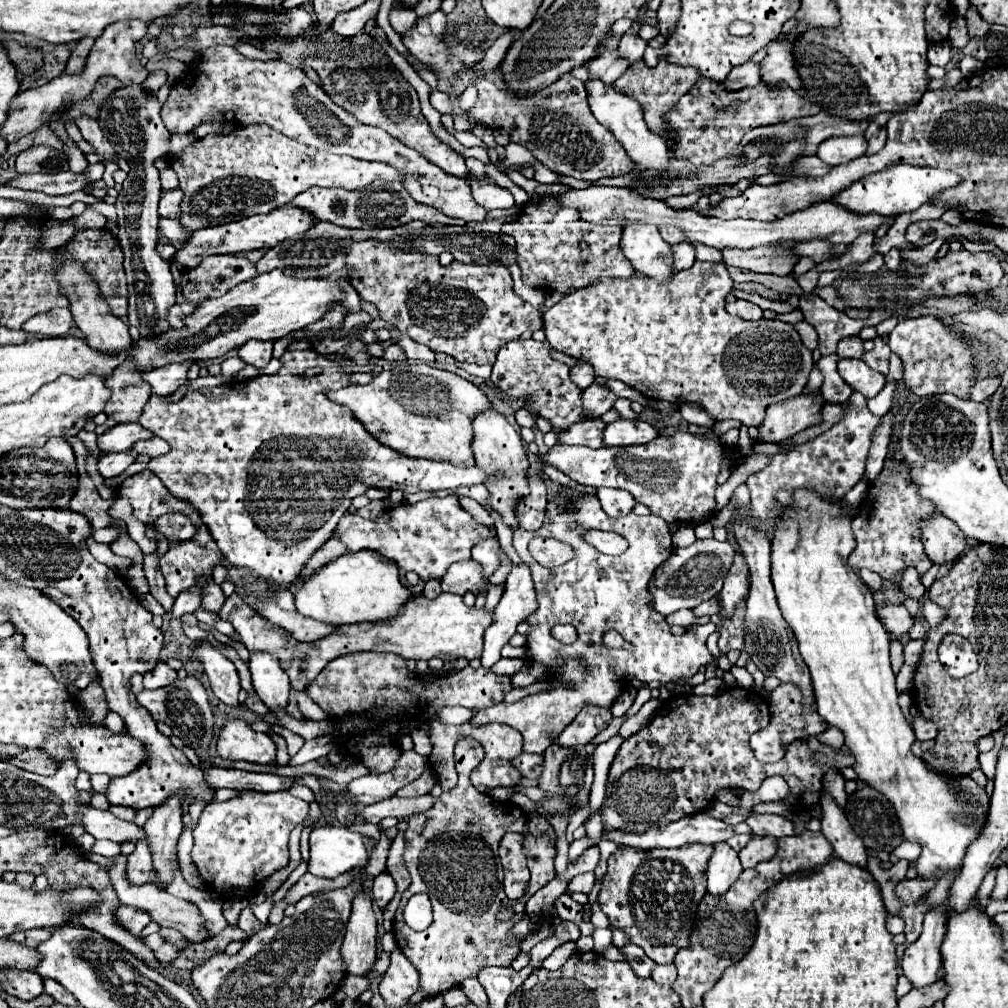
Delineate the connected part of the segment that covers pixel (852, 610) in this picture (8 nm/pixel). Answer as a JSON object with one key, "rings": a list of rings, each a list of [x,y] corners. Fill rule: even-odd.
{"rings":[[[795,490],[791,496],[793,504],[781,512],[771,538],[771,580],[783,618],[793,628],[801,656],[811,670],[817,712],[829,726],[843,730],[845,746],[849,746],[857,760],[855,770],[859,780],[879,790],[893,804],[905,840],[921,844],[923,852],[917,860],[917,874],[929,878],[937,872],[945,872],[937,880],[935,890],[925,896],[931,908],[941,906],[949,900],[949,888],[961,870],[967,846],[979,836],[979,830],[985,824],[989,796],[969,776],[961,780],[947,774],[941,776],[939,772],[929,770],[921,758],[911,754],[915,738],[897,704],[895,674],[889,664],[889,634],[875,616],[871,590],[847,564],[847,558],[855,548],[851,520],[857,516],[857,508],[843,500],[829,502],[829,498],[819,498],[813,490]],[[961,814],[971,816],[971,824],[961,824]]]}

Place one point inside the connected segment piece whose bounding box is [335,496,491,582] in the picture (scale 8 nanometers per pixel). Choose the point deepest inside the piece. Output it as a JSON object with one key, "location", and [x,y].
{"location":[427,537]}

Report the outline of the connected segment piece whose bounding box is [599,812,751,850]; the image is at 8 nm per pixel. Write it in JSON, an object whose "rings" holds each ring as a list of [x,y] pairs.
{"rings":[[[697,812],[697,814],[691,814],[691,816],[685,816],[685,818],[679,818],[677,822],[671,822],[669,826],[653,826],[651,830],[643,832],[643,834],[633,834],[633,832],[625,832],[625,830],[605,830],[601,834],[599,840],[611,840],[615,842],[617,846],[631,846],[631,848],[641,848],[641,850],[651,850],[651,848],[677,848],[677,846],[683,846],[683,844],[693,844],[693,842],[701,842],[701,844],[717,844],[721,840],[727,840],[731,834],[743,834],[743,832],[751,832],[749,826],[743,822],[743,824],[737,824],[735,828],[729,826],[727,822],[723,820],[715,820],[711,818],[709,814],[705,812]]]}

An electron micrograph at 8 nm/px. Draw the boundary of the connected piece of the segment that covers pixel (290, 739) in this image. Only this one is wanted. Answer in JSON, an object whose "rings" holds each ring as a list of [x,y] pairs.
{"rings":[[[275,726],[273,730],[275,730],[277,734],[281,734],[281,736],[287,740],[289,754],[291,754],[291,756],[295,756],[295,752],[303,746],[303,738],[301,738],[301,736],[297,736],[297,734],[293,734],[293,732],[289,732],[287,728],[279,728],[279,726]]]}

